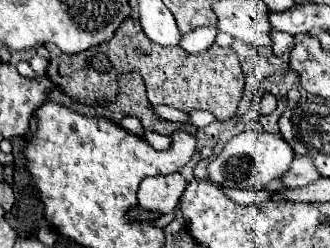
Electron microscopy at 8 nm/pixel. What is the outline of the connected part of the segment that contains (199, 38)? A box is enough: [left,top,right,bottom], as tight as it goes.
[178,28,216,54]

